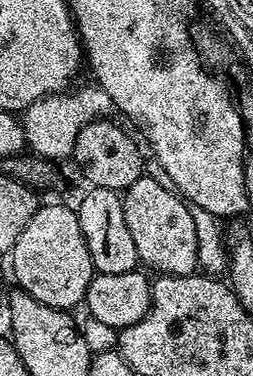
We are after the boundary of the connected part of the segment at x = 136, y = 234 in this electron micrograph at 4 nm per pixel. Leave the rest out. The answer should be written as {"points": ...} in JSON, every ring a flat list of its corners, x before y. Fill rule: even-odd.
{"points":[[149,173,142,175,139,181,135,181,135,185,128,187,121,195,123,218,127,220,127,229,131,232,131,238,135,240,135,253,138,260,157,275,192,275,198,270,199,249,194,212,190,204,182,199,172,186,166,185,160,178,152,179,151,175]]}

